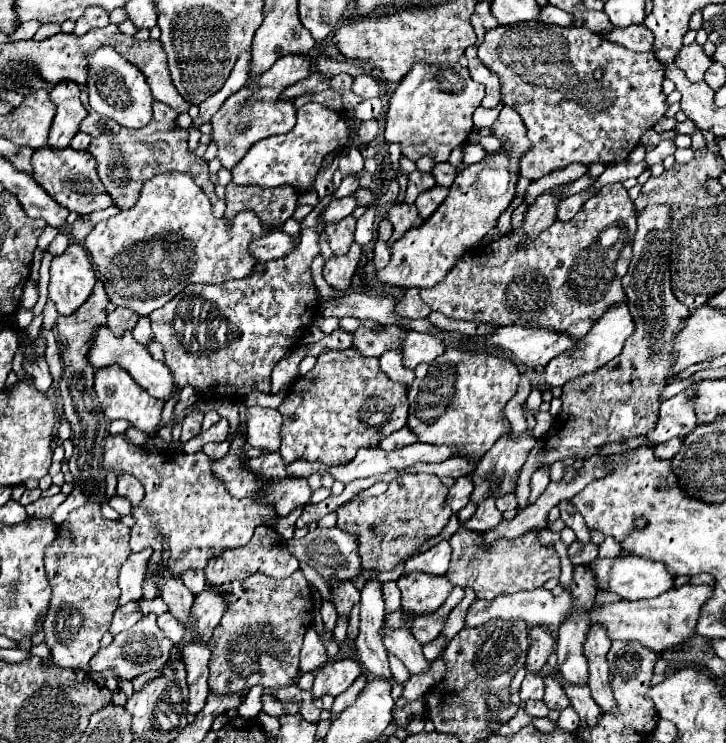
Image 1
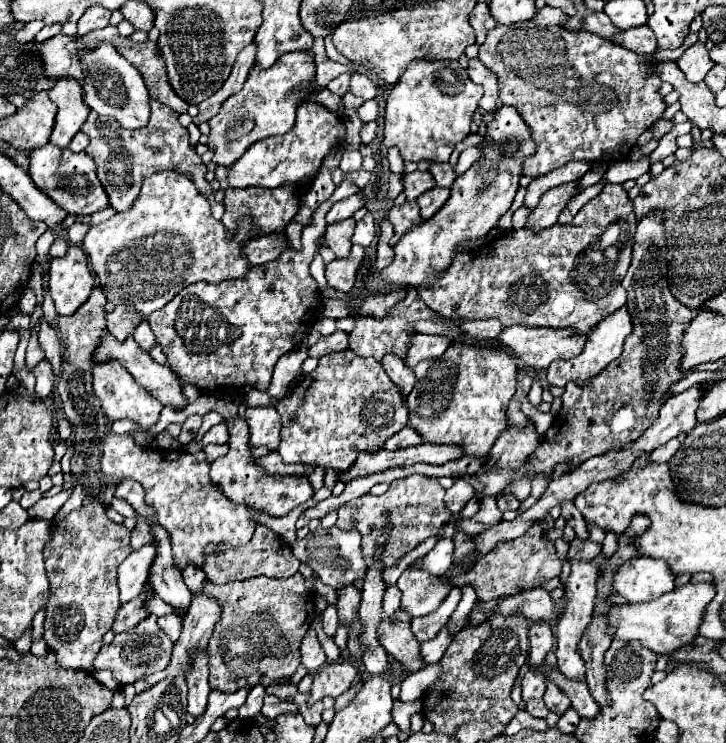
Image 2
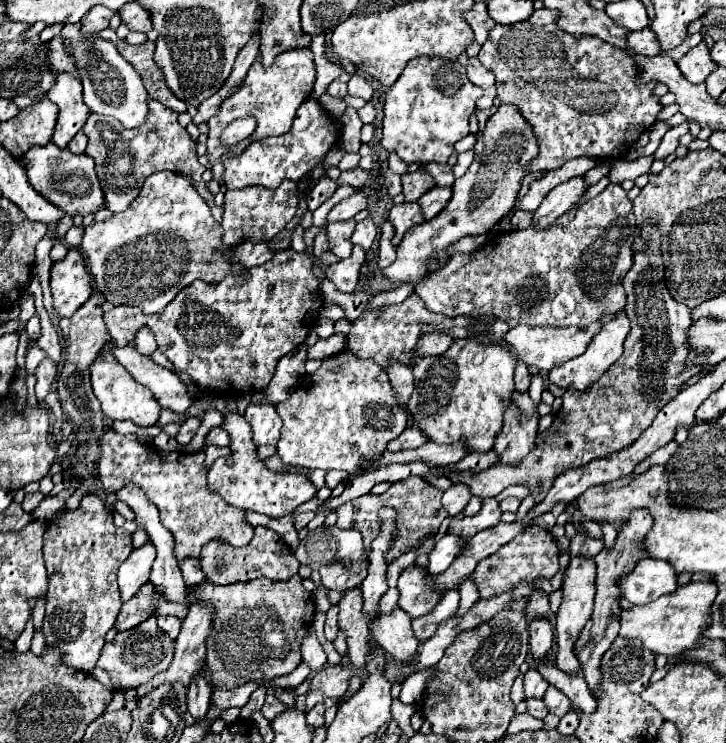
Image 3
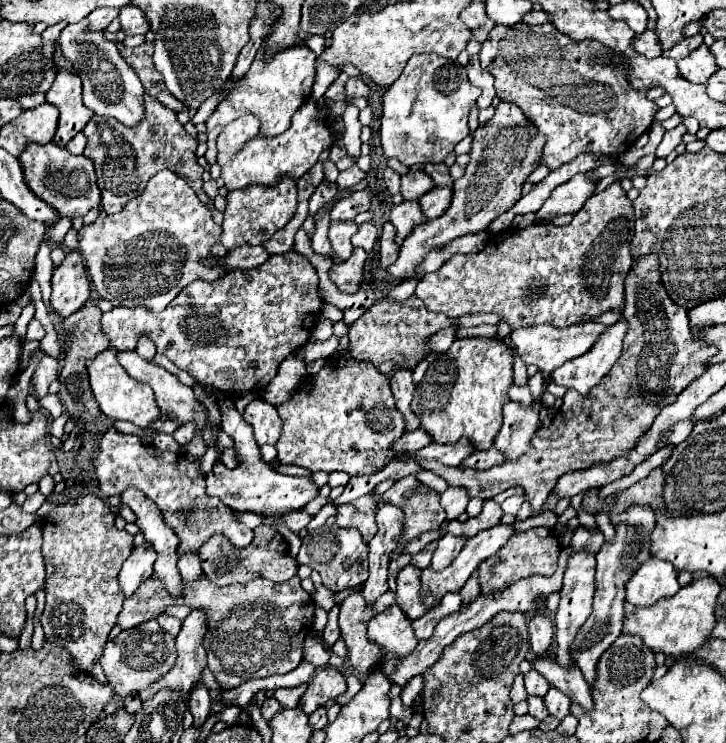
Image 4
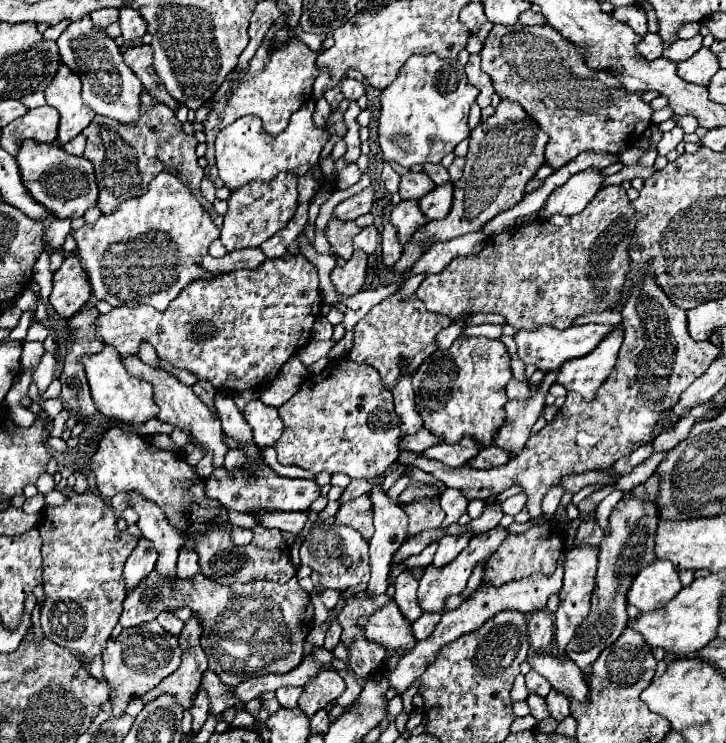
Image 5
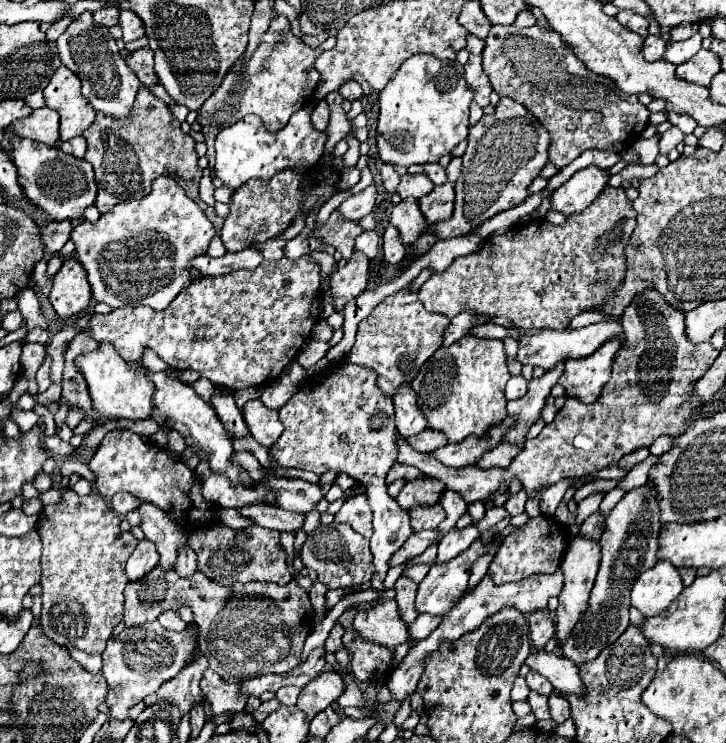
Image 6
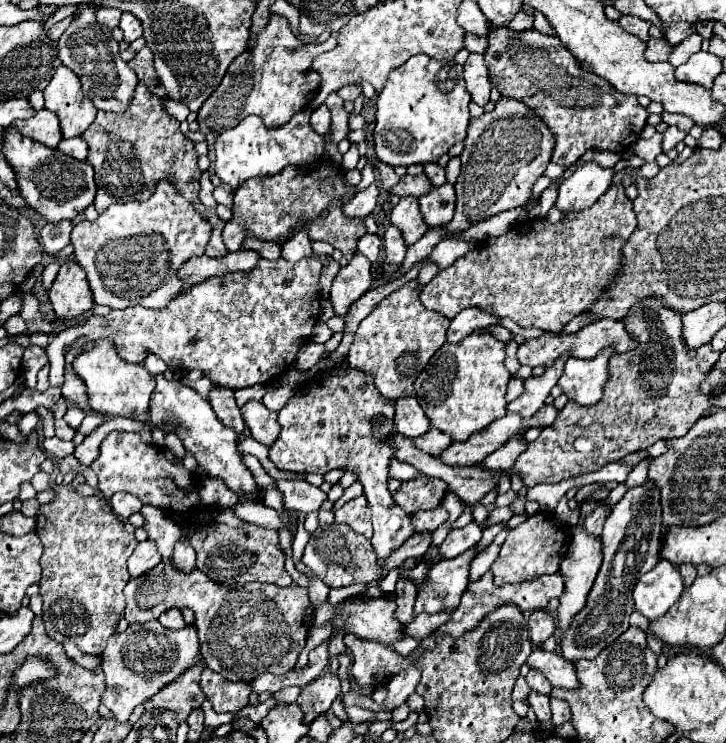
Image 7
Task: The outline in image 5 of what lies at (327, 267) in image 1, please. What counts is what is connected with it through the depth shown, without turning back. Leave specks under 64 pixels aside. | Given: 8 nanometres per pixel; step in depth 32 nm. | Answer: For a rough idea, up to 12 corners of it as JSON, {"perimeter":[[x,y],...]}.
{"perimeter":[[354,250],[330,278],[340,294],[362,290],[368,254]]}

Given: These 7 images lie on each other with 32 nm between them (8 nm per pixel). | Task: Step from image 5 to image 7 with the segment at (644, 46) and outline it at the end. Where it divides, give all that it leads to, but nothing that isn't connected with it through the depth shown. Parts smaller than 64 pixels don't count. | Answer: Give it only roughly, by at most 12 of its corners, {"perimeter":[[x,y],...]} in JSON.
{"perimeter":[[662,38],[646,42],[646,60],[662,62],[672,46]]}

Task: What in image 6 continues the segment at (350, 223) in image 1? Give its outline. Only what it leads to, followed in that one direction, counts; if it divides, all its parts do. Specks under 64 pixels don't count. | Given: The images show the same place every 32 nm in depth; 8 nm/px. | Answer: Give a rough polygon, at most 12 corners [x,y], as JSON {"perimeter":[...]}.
{"perimeter":[[334,212],[314,234],[334,246],[348,260],[354,238],[362,232],[356,222]]}

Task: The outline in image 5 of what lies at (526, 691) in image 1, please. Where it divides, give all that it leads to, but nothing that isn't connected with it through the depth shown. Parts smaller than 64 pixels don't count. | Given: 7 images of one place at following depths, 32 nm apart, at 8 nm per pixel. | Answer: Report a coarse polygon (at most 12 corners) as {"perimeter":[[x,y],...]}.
{"perimeter":[[536,670],[526,674],[526,688],[530,694],[546,696],[550,684]]}

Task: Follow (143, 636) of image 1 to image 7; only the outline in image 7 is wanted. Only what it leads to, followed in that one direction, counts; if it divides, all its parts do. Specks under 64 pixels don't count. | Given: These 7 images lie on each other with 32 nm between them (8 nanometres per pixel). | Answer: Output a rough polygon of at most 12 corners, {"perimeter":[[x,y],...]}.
{"perimeter":[[194,624],[112,634],[102,702],[126,722],[200,660]]}

